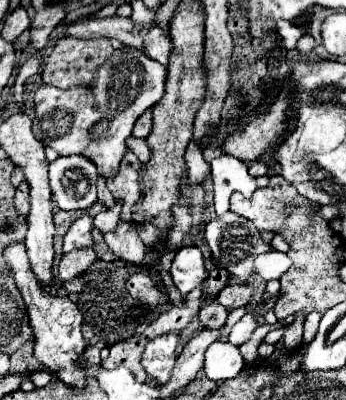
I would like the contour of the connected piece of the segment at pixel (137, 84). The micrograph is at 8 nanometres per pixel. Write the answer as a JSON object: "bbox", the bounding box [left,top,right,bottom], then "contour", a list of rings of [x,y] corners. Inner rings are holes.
{"bbox":[32,47,168,177],"contour":[[[122,47],[114,51],[112,59],[100,67],[92,87],[72,87],[60,91],[56,87],[40,85],[34,93],[36,119],[32,131],[46,147],[56,149],[60,155],[84,155],[92,159],[102,177],[112,177],[128,151],[126,139],[132,133],[136,119],[154,107],[164,95],[168,69],[152,61],[142,51]]]}

